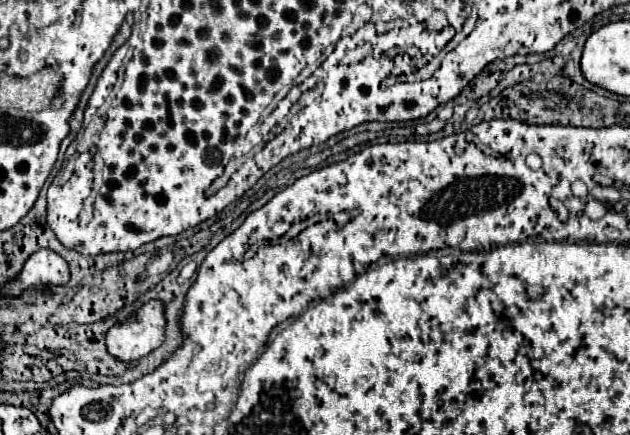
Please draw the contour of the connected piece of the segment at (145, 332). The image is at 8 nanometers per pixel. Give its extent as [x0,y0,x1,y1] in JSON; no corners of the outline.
[108,302,164,362]

